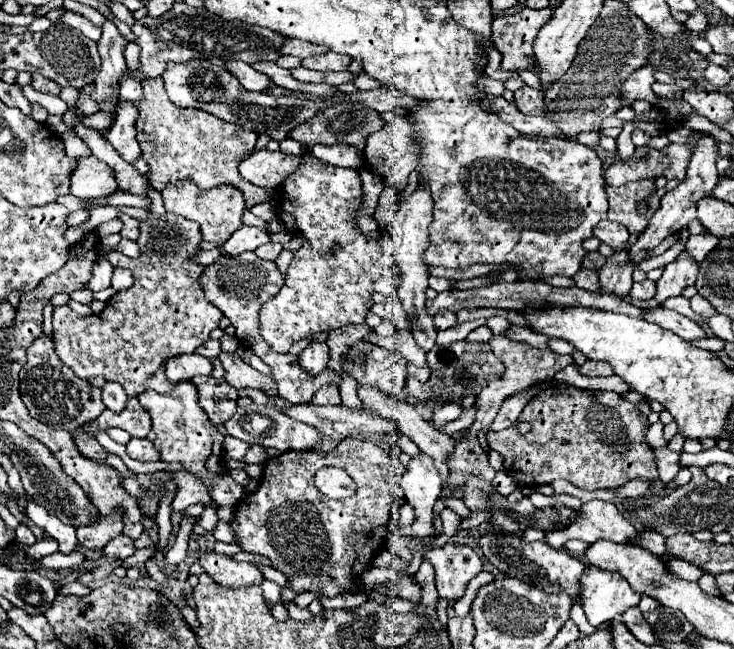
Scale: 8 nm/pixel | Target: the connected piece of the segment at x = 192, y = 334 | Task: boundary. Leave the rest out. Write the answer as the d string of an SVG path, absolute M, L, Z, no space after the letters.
M150 212L148 220L140 222L140 238L138 246L142 254L138 258L126 258L120 252L108 252L106 258L110 264L118 268L128 268L132 270L134 276L134 286L128 290L116 292L108 302L106 308L100 314L90 314L90 316L78 316L74 310L70 310L68 305L56 306L53 311L53 336L56 338L56 354L60 356L66 366L74 370L76 376L80 378L90 378L90 376L104 376L106 380L116 380L122 384L122 388L128 394L128 404L122 412L112 412L104 410L104 414L98 418L96 424L88 424L88 432L96 434L98 428L106 430L110 426L126 430L134 438L146 438L150 432L150 418L148 412L138 404L138 394L144 390L156 390L156 392L170 392L174 388L174 382L164 378L164 360L170 356L178 354L188 354L194 352L200 344L204 344L210 336L210 332L218 326L220 318L224 316L212 302L204 298L204 292L200 288L200 274L204 266L198 266L188 260L198 250L200 244L200 226L196 222L180 218L176 214L164 214L156 216Z

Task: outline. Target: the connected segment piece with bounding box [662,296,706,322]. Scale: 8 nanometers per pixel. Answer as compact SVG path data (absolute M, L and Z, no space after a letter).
M674 296L674 298L670 298L668 302L664 302L662 304L664 308L672 308L672 310L676 310L676 312L680 312L680 314L684 314L684 316L688 316L690 320L696 320L696 322L704 322L706 318L702 318L700 314L696 314L692 308L690 308L690 300L686 298L686 296Z

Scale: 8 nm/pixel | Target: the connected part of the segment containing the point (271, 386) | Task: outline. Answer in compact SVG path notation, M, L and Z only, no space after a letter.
M222 352L220 362L226 370L224 380L232 386L238 388L256 388L256 390L266 390L268 396L278 396L276 394L276 384L274 380L270 380L268 376L256 372L250 364L246 364L238 354L230 354L230 352Z

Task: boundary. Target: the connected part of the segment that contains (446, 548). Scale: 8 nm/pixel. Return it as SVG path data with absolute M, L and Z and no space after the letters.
M448 542L440 548L424 554L424 560L430 560L436 570L436 588L442 600L448 604L464 598L468 582L480 574L482 558L476 550L466 544Z

